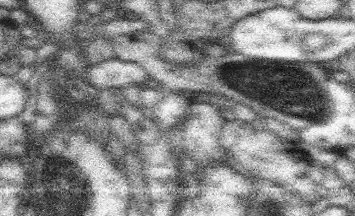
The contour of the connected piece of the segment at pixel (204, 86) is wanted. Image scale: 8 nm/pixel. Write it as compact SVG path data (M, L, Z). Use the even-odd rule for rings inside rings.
M145 28L111 39L116 58L138 62L165 92L211 93L225 96L234 103L248 105L267 118L272 125L299 131L314 123L325 123L332 117L333 102L326 90L326 70L320 64L250 60L233 52L222 57L204 57L192 63L172 63L160 53L162 38Z

